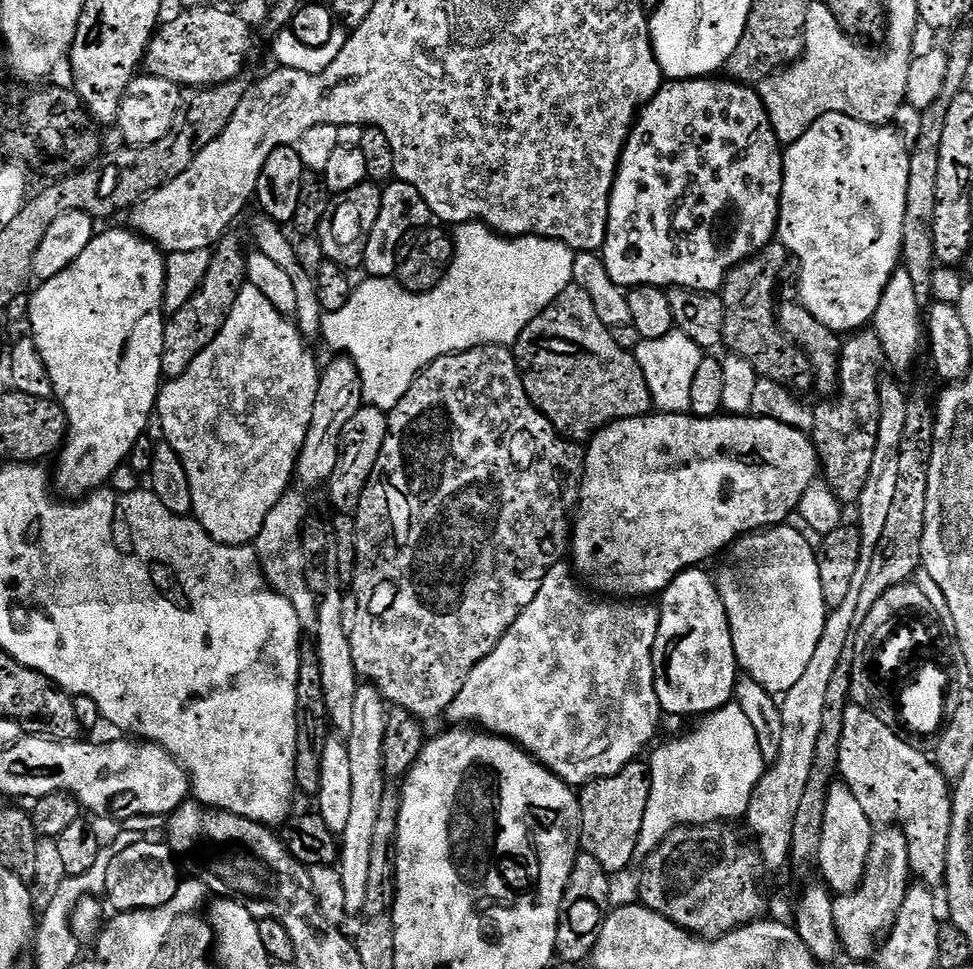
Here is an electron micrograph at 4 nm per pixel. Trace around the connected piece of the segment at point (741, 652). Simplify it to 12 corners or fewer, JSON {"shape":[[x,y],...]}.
{"shape":[[799,527],[741,536],[714,576],[736,663],[801,680],[830,611]]}

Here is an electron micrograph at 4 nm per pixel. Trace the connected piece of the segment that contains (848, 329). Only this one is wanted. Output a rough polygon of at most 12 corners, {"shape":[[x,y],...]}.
{"shape":[[822,114],[787,145],[799,303],[871,325],[901,267],[895,127]]}

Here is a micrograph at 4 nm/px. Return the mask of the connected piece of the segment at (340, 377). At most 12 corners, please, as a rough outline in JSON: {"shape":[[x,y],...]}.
{"shape":[[323,365],[308,437],[294,473],[327,485],[340,435],[364,404],[358,366]]}

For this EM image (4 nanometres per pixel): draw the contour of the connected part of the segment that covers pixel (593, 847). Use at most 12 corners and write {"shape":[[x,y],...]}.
{"shape":[[647,763],[579,789],[579,847],[602,870],[637,859]]}

